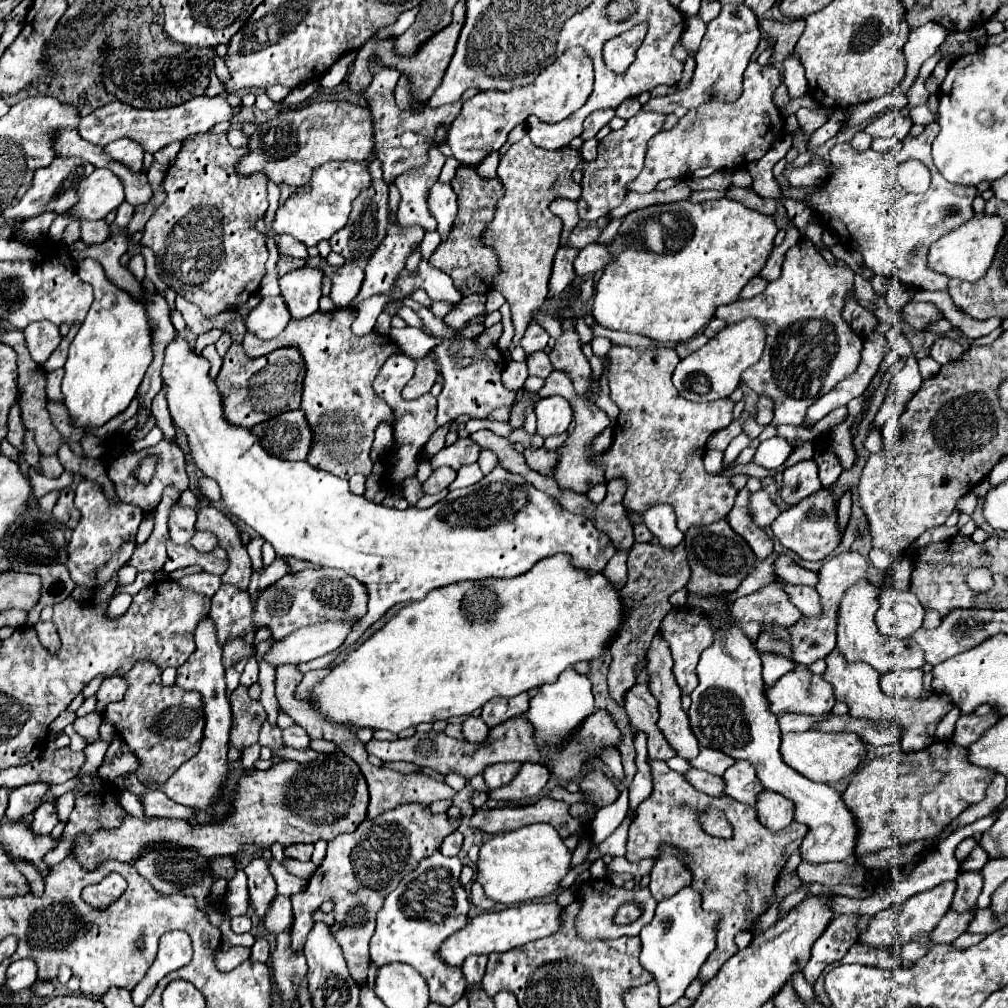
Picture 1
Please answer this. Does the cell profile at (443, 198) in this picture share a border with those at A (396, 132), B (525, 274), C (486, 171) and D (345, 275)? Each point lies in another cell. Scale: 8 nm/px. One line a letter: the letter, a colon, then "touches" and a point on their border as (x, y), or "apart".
A: apart
B: apart
C: apart
D: apart

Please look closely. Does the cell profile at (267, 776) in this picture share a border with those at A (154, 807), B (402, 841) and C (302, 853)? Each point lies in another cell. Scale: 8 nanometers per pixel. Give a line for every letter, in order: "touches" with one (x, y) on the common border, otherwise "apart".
A: touches (174, 818)
B: touches (348, 832)
C: touches (300, 842)

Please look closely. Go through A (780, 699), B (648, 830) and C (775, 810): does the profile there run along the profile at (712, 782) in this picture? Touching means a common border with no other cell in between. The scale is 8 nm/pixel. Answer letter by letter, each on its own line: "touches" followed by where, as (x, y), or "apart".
A: apart
B: touches (700, 790)
C: apart

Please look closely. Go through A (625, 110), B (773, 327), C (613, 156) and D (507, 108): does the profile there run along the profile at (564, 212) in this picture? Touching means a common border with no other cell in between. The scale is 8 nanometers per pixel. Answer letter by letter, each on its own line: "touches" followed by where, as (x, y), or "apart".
A: apart
B: apart
C: touches (576, 210)
D: apart

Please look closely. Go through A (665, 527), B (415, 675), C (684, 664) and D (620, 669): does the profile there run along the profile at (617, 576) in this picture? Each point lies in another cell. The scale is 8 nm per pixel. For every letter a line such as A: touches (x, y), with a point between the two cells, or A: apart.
A: apart
B: touches (610, 581)
C: apart
D: touches (626, 570)

